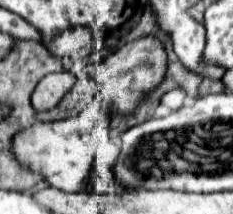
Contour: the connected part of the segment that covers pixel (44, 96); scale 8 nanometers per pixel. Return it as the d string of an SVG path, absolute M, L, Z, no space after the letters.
M65 71L65 73L53 73L47 75L45 79L41 79L31 95L31 105L37 113L41 111L49 111L53 109L63 97L65 93L69 93L69 89L75 85L75 75Z

